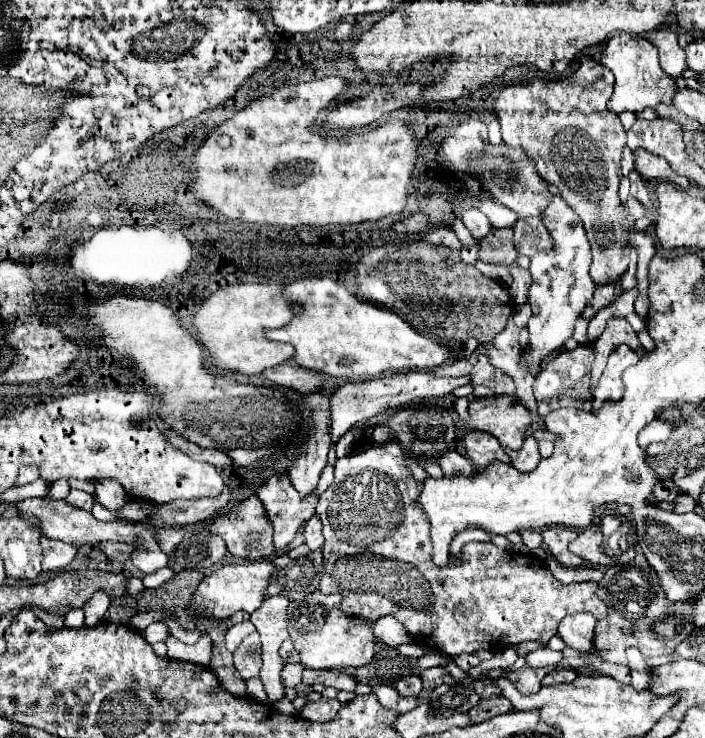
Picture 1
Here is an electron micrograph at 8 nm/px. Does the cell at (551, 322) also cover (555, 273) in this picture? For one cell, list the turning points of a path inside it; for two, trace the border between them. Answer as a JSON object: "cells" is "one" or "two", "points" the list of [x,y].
{"cells":"one","points":[[553,316]]}

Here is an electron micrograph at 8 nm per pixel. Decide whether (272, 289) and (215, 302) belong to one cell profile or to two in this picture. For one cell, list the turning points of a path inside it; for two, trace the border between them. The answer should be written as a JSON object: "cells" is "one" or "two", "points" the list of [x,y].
{"cells":"one","points":[[243,293]]}

